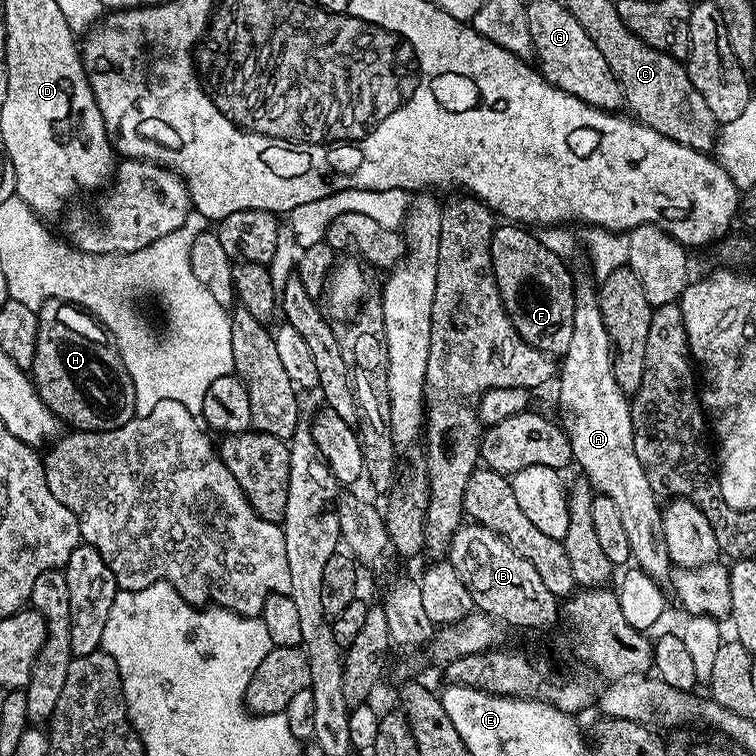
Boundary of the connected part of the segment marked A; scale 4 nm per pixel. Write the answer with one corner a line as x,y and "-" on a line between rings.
591,279
588,280
575,281
574,338
570,338
570,346
563,352
558,364
560,400
572,415
572,425
567,425
566,431
572,442
575,463
584,467
583,475
588,483
599,495
610,498
618,506
635,567
644,571
650,579
664,582
671,577
674,565
664,541
662,508
634,450
632,405
618,386
612,361
612,339
608,337
602,318
598,288

